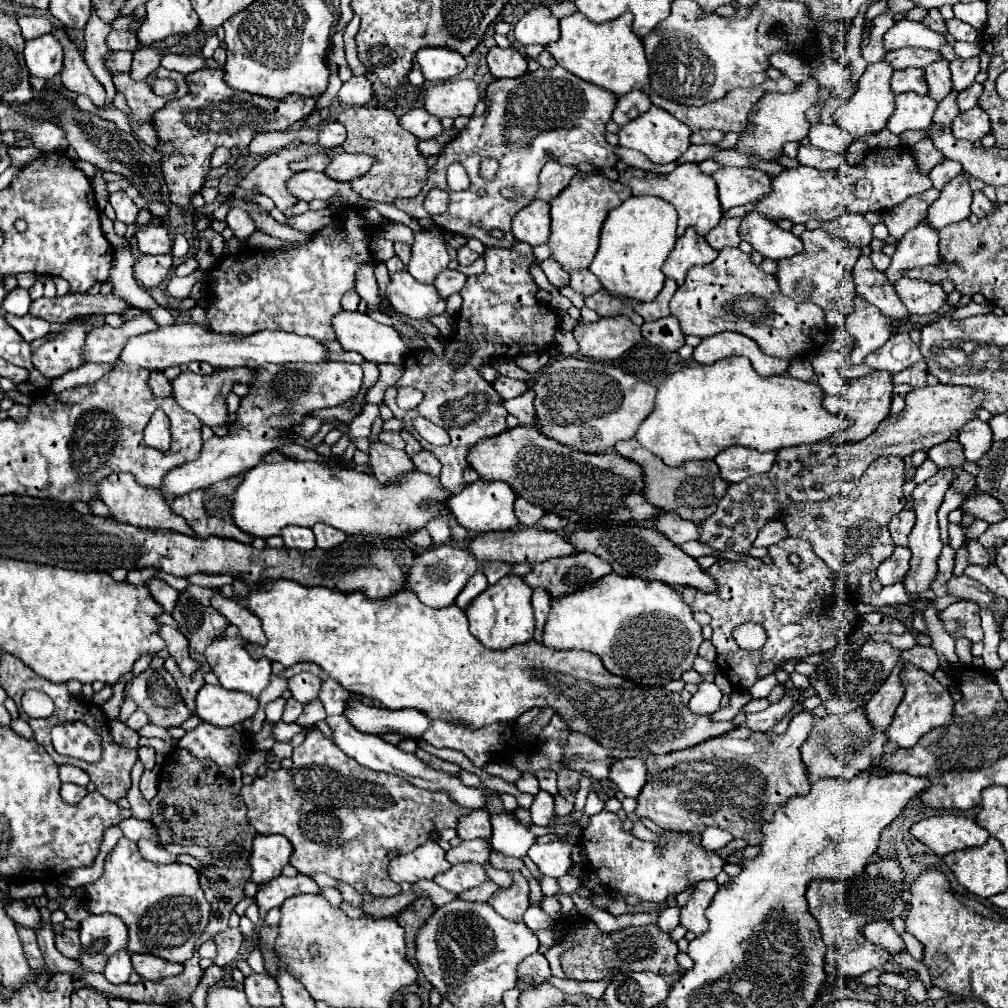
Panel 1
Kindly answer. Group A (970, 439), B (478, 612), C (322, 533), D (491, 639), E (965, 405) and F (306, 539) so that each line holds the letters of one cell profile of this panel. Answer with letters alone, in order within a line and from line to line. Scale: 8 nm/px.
A
B D
C
E
F

